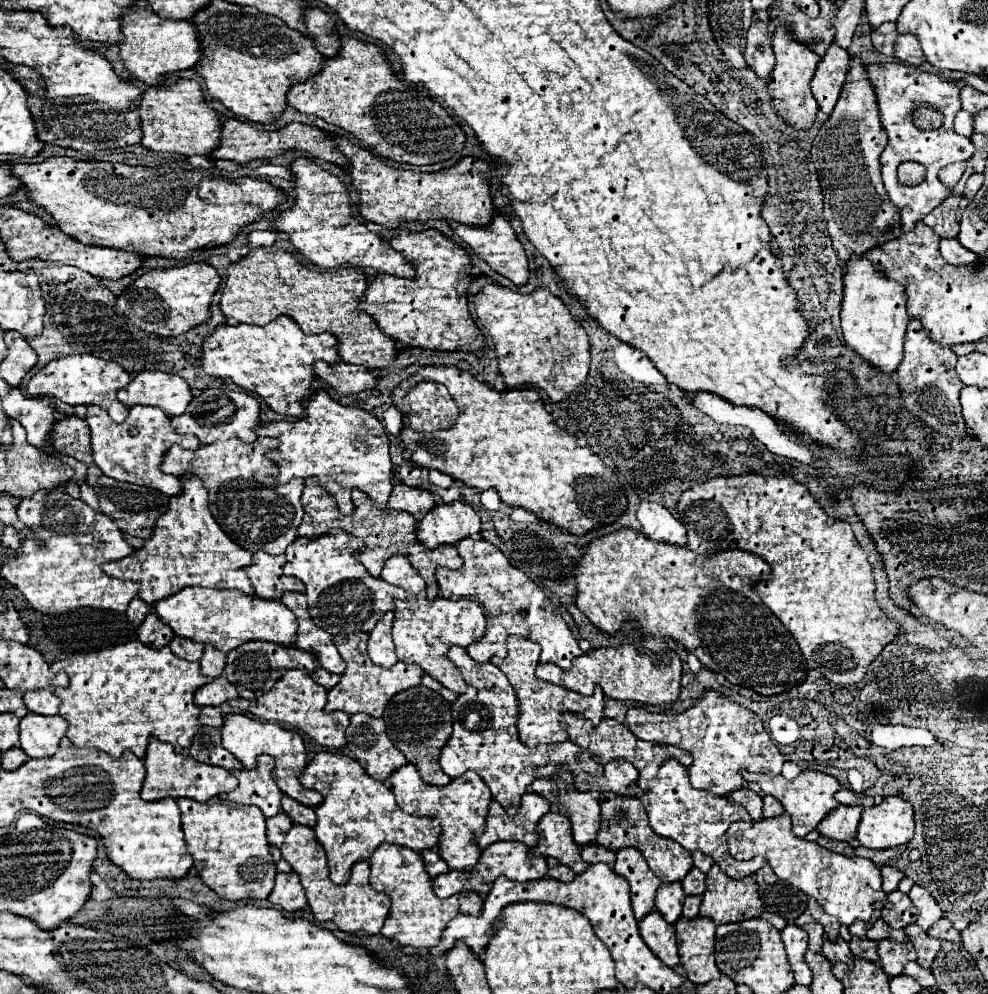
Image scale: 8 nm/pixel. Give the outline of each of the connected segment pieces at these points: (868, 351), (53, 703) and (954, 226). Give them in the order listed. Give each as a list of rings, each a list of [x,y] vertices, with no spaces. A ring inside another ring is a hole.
[[[852,255],[846,261],[844,271],[844,297],[842,297],[842,333],[846,345],[854,349],[862,359],[882,369],[884,373],[896,371],[902,361],[902,345],[906,325],[910,321],[906,313],[906,289],[900,283],[888,279],[882,269],[874,267],[866,257]]]
[[[38,689],[24,693],[24,703],[32,713],[40,715],[58,715],[60,699],[54,695],[52,689]]]
[[[948,197],[940,207],[936,207],[930,215],[926,215],[924,223],[932,227],[940,237],[956,237],[960,231],[960,223],[956,219],[956,203],[962,197]]]

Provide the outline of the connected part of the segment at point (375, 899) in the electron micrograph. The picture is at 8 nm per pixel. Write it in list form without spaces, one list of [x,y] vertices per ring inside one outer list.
[[[294,825],[282,847],[282,857],[292,865],[292,869],[298,873],[300,883],[306,891],[308,905],[312,909],[312,915],[316,921],[332,921],[340,931],[346,933],[362,933],[362,935],[378,935],[386,917],[390,915],[390,897],[386,893],[378,893],[370,887],[370,865],[368,861],[360,861],[352,869],[352,877],[346,885],[332,885],[328,881],[328,865],[326,865],[326,853],[324,847],[314,837],[314,829],[304,825]]]

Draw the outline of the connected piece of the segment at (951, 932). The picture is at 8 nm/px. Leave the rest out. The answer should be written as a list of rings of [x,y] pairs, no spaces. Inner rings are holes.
[[[942,917],[942,921],[928,931],[928,935],[936,939],[946,939],[946,941],[960,941],[960,933],[952,927],[952,923],[946,917]]]

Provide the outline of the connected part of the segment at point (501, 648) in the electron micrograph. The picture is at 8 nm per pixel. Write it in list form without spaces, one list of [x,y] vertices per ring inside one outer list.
[[[478,537],[462,539],[456,547],[460,557],[464,559],[464,565],[456,571],[438,567],[436,579],[438,579],[442,597],[446,599],[466,597],[474,601],[478,599],[486,611],[488,635],[484,635],[482,641],[468,647],[468,655],[476,663],[486,663],[492,657],[506,657],[506,639],[510,635],[528,637],[536,641],[542,647],[542,663],[554,663],[562,669],[568,669],[572,665],[572,659],[582,655],[582,649],[578,647],[576,637],[572,635],[566,621],[560,617],[558,609],[554,607],[552,611],[552,605],[546,599],[546,593],[528,575],[512,567],[498,547]]]

